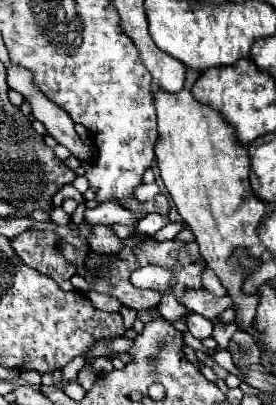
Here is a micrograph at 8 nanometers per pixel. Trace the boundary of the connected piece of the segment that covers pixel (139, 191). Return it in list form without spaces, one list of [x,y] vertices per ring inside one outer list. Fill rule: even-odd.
[[[141,183],[141,185],[137,185],[137,187],[135,187],[135,197],[137,197],[139,201],[151,201],[151,199],[155,199],[155,195],[157,195],[157,193],[159,193],[157,183],[151,183],[151,185]]]

